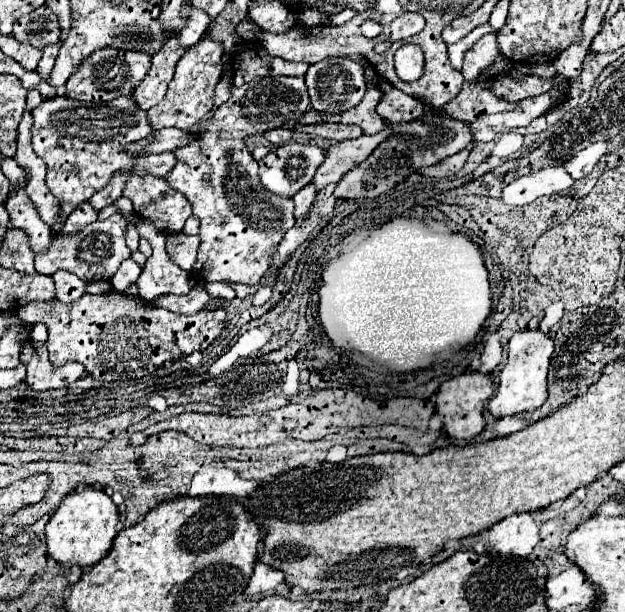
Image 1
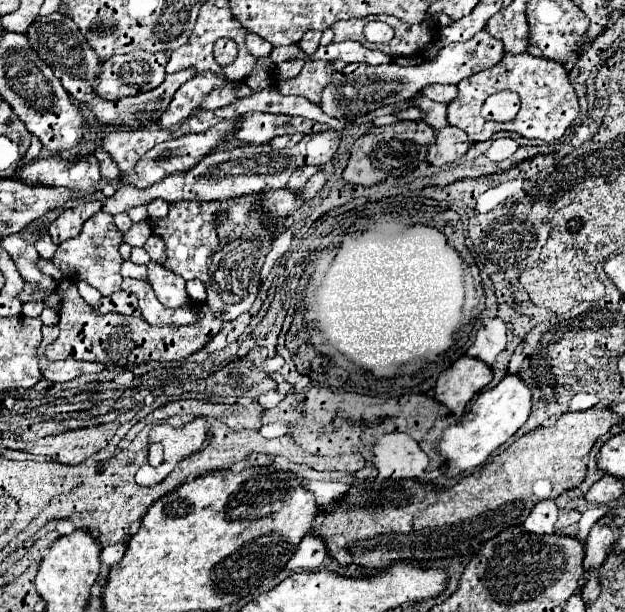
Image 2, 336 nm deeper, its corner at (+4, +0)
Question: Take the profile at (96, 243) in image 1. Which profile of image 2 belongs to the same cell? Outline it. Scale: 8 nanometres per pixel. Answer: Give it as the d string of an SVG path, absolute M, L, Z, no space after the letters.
M95 213L81 229L75 239L69 239L59 245L53 263L73 281L87 281L95 287L103 297L121 289L123 277L119 275L119 267L123 263L119 255L119 245L123 243L123 235L113 225L113 215L109 213Z

